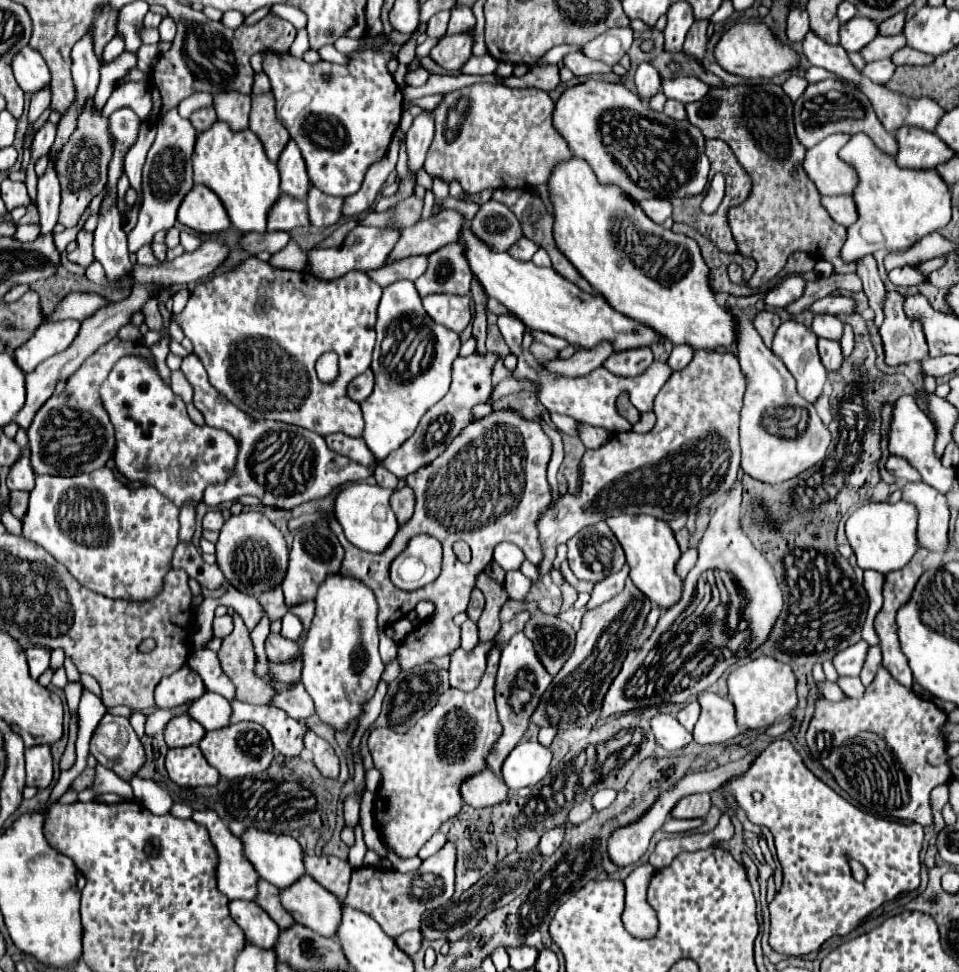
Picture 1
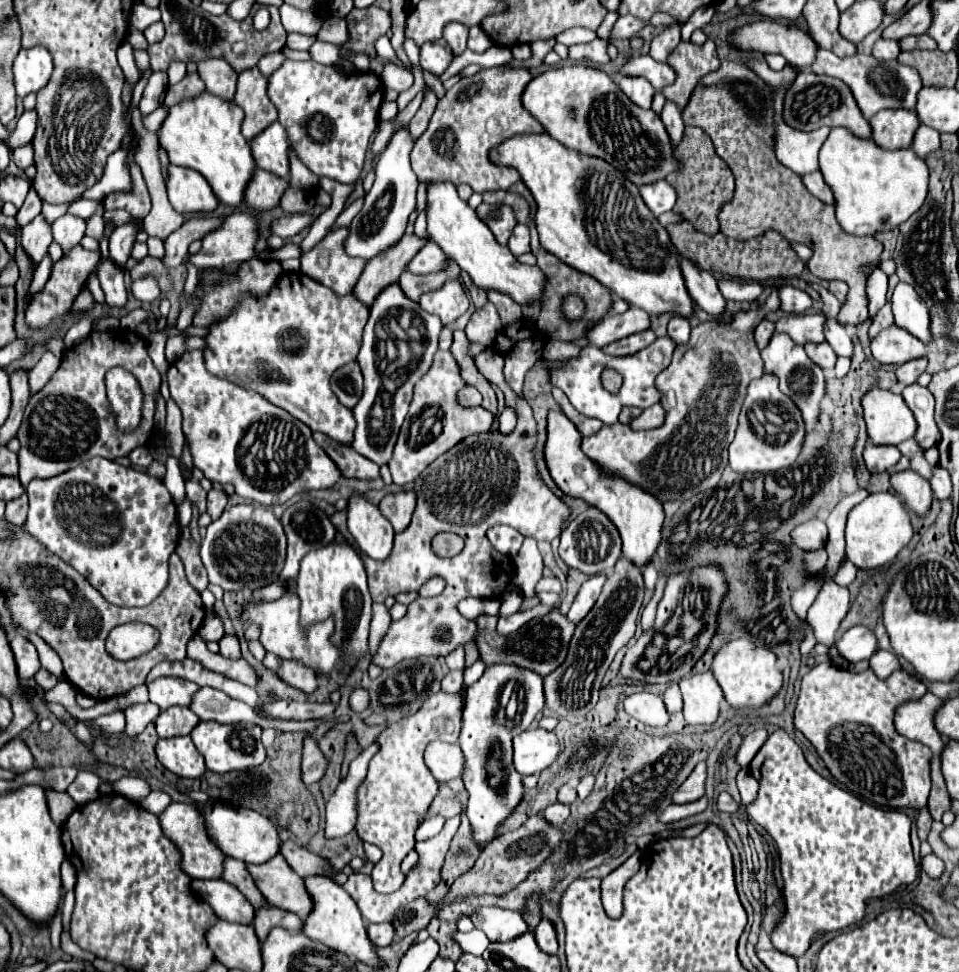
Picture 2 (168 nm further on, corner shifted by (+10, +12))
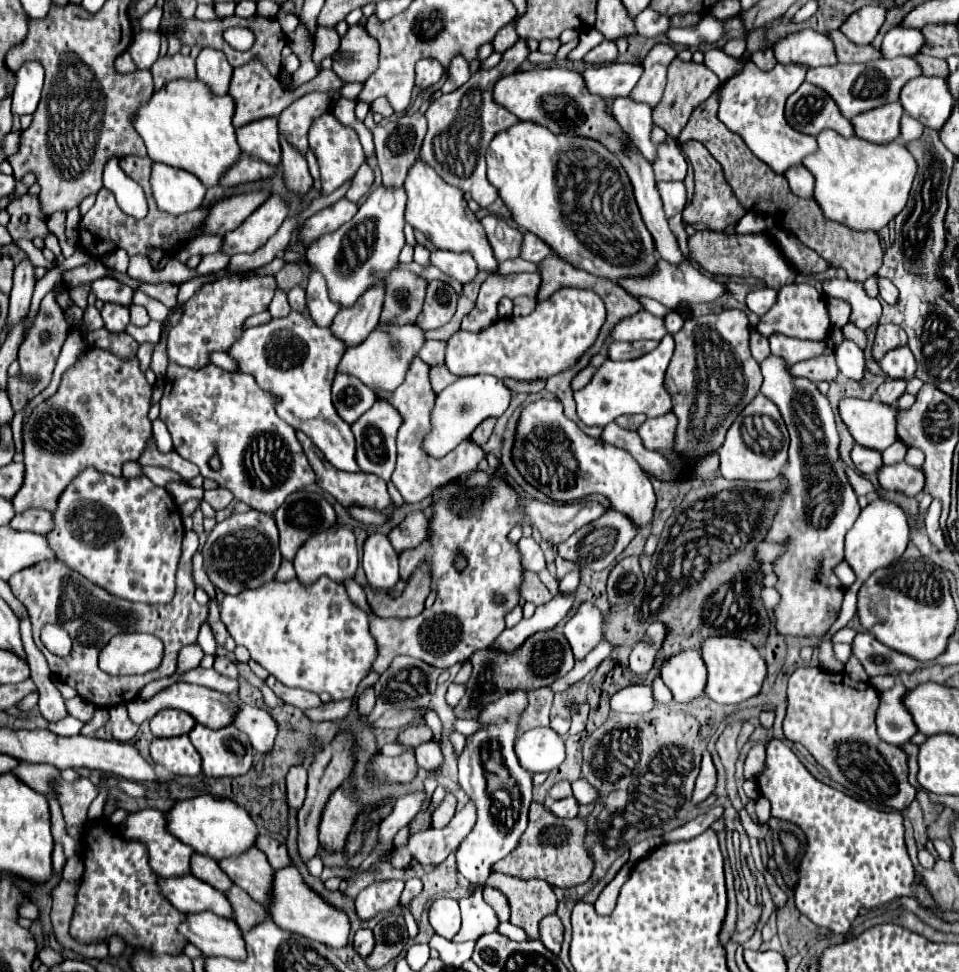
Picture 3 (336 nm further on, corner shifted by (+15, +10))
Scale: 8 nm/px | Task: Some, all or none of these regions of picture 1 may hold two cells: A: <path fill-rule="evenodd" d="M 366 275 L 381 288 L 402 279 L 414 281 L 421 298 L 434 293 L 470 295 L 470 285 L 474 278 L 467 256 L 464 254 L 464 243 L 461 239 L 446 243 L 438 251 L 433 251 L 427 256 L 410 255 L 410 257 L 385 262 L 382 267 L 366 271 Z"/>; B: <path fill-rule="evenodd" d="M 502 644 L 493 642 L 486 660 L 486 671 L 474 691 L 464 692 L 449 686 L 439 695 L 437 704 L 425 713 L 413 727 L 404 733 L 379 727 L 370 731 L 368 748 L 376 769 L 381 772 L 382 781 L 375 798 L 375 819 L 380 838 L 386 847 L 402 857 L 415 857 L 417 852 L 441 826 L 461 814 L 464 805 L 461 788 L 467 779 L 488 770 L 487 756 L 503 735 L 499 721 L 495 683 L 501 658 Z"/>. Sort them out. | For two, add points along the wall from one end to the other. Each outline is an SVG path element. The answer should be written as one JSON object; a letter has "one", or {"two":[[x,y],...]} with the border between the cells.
{"A":{"two":[[426,256],[426,268],[414,282]]},"B":"one"}

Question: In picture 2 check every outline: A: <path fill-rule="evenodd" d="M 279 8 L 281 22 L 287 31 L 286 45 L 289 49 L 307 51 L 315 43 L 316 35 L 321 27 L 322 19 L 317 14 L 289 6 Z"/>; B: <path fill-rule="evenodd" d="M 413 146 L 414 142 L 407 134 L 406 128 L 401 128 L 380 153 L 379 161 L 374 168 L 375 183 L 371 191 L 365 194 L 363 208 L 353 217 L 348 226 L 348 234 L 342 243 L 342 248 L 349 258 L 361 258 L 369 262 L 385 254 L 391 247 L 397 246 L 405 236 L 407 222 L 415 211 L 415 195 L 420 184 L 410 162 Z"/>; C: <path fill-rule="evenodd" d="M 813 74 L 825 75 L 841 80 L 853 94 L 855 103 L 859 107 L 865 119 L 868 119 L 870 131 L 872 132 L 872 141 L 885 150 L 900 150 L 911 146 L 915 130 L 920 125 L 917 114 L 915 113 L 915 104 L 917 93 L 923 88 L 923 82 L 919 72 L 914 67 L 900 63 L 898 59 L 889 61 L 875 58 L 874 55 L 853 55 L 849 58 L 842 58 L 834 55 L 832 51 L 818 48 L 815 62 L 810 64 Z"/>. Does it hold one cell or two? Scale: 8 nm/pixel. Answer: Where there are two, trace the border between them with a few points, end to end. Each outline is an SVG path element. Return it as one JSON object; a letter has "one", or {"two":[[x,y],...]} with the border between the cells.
{"A":{"two":[[288,34],[290,32],[297,32],[315,36]]},"B":"one","C":{"two":[[913,110],[900,107],[883,108],[868,120]]}}

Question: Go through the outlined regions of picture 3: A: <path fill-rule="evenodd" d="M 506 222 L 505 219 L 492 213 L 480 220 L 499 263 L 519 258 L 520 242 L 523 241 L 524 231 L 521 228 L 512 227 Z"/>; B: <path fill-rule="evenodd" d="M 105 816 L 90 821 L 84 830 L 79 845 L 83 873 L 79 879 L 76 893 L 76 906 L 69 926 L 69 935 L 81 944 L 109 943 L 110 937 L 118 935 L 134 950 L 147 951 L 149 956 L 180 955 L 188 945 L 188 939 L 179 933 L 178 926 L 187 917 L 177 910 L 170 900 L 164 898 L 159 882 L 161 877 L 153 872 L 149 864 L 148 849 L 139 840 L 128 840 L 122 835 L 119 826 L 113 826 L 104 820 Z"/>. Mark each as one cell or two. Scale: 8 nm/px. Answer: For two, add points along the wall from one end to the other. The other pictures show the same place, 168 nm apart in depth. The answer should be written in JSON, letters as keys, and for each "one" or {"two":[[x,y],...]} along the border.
{"A":"one","B":"one"}

